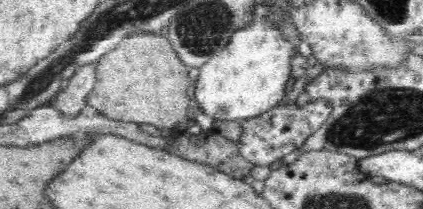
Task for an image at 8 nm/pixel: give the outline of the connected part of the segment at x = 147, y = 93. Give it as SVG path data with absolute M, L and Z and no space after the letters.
M134 32L124 37L114 51L98 59L94 66L96 81L94 89L88 94L87 105L94 107L106 117L116 121L148 123L155 125L158 129L169 130L188 118L190 105L186 93L192 83L188 76L189 67L174 51L168 37L160 33Z

